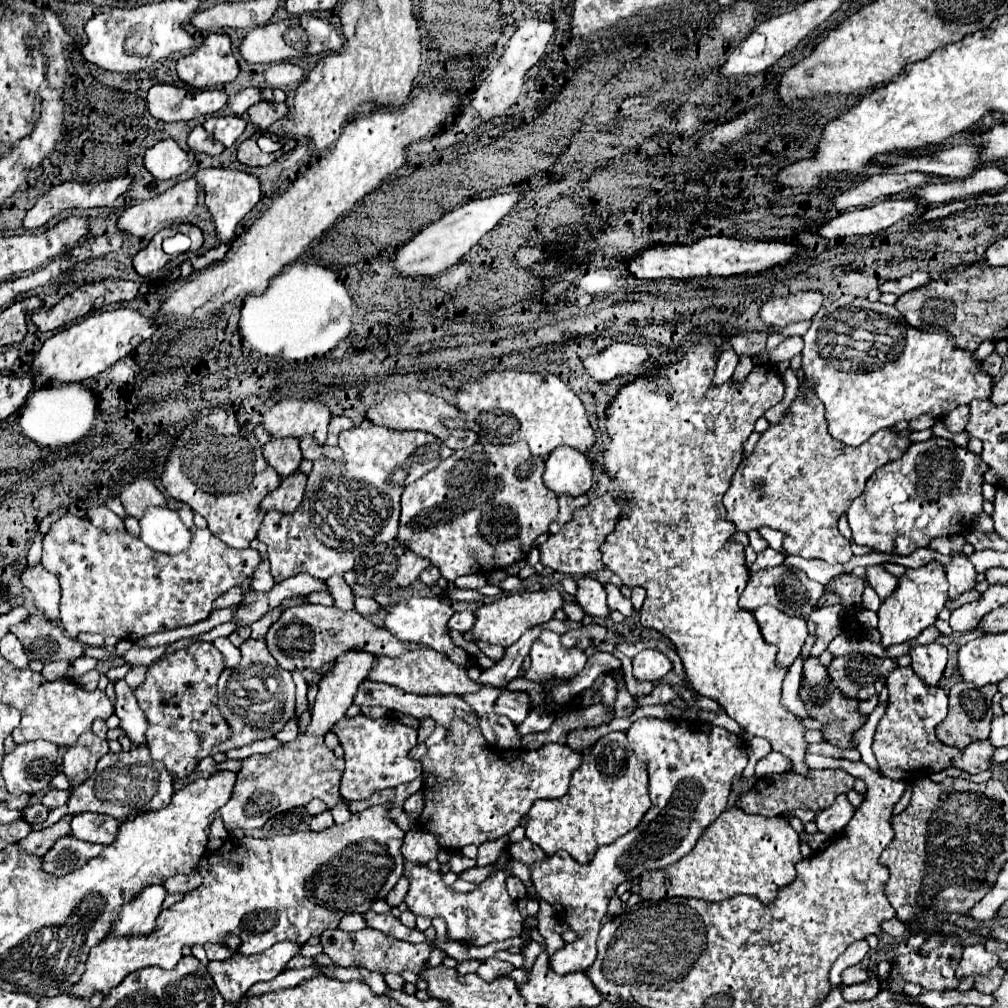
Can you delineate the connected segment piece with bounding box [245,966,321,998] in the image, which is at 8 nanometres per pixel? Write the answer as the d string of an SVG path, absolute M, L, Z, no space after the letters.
M307 966L307 968L301 968L301 970L283 970L279 976L275 976L275 980L269 980L269 982L263 982L263 984L253 984L245 996L253 998L253 996L259 996L259 994L267 994L267 992L295 988L303 980L315 978L315 974L321 974L321 968Z

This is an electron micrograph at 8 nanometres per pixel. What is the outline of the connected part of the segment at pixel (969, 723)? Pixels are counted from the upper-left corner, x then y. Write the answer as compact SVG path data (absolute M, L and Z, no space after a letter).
M957 682L949 692L949 714L937 726L937 738L947 746L957 746L957 748L965 748L973 740L987 738L989 730L991 730L991 720L993 720L991 700L993 700L995 692L997 692L997 686L993 686L993 684L975 688L975 684Z

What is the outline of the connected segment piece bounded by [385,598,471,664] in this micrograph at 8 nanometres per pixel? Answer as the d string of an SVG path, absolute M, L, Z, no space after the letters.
M409 598L409 600L401 600L397 604L393 604L385 616L385 628L389 632L393 632L399 640L405 642L417 642L417 644L427 644L433 650L447 654L455 664L469 664L471 656L457 648L451 638L447 636L447 620L451 618L453 608L449 606L447 600L441 598Z

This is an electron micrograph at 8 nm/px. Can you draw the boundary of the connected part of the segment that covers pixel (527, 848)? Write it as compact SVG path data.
M527 838L521 840L521 842L517 842L517 844L511 844L509 846L509 854L511 854L511 858L523 862L525 866L531 866L531 864L547 858L545 852L539 846L535 846L533 842L529 842Z

